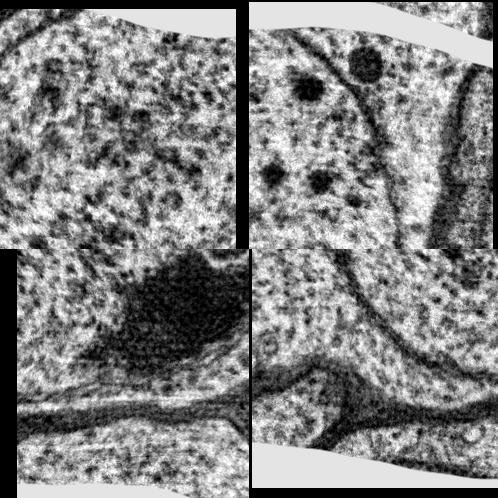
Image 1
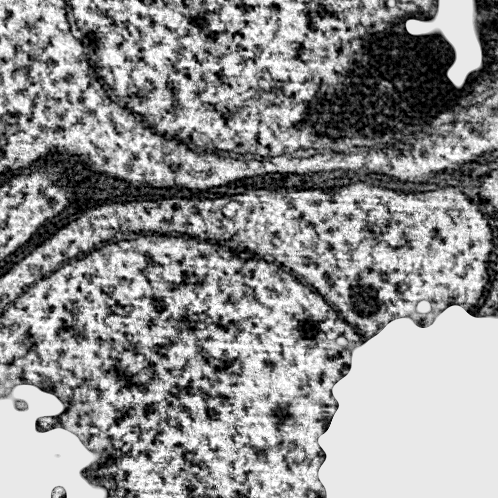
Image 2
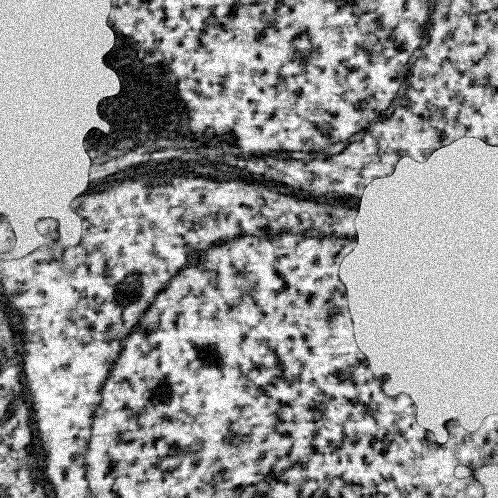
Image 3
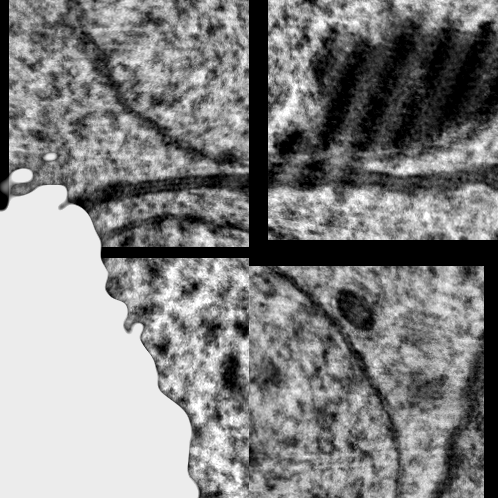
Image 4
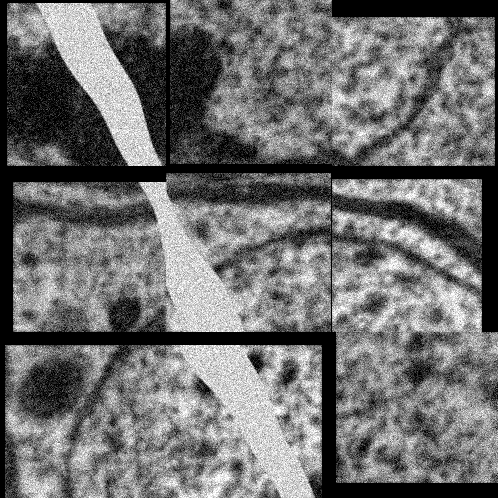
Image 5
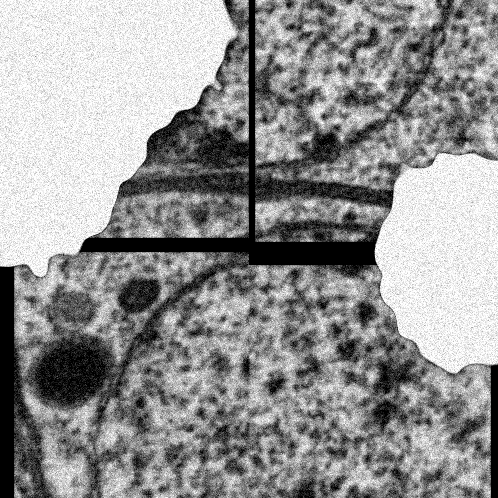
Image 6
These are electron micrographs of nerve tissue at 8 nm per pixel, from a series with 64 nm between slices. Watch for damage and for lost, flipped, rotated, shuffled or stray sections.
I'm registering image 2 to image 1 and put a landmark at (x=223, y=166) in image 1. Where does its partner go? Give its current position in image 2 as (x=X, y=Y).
(x=236, y=397)

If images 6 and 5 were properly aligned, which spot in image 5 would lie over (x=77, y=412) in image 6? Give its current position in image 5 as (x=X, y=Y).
(x=52, y=429)

